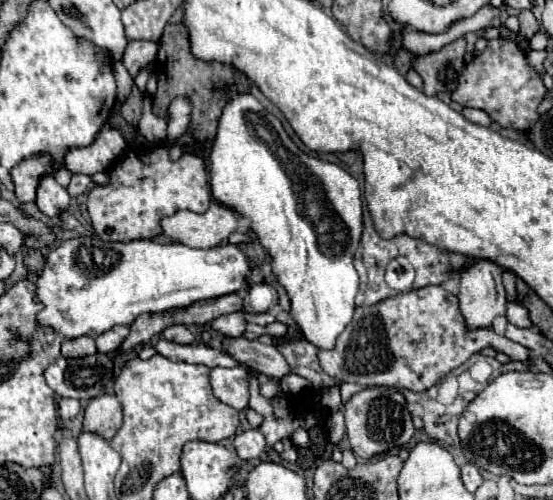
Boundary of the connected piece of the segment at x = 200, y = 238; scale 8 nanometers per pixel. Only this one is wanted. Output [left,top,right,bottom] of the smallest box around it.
[161,200,239,248]

